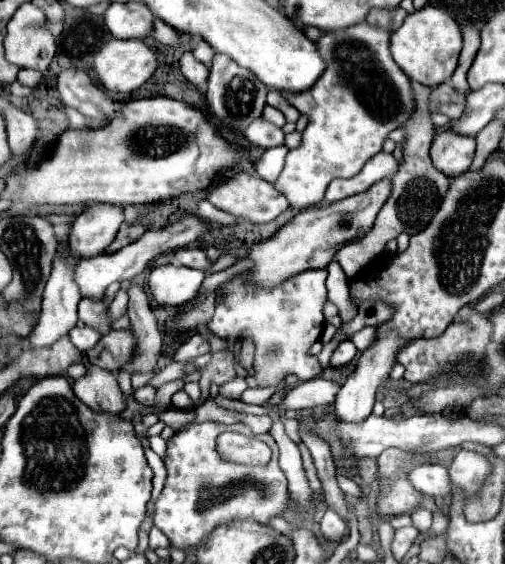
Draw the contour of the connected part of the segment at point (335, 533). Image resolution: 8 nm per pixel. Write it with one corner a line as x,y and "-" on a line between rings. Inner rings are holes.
326,509
324,517
320,521
320,533
328,541
340,541
346,535
346,523
332,509

